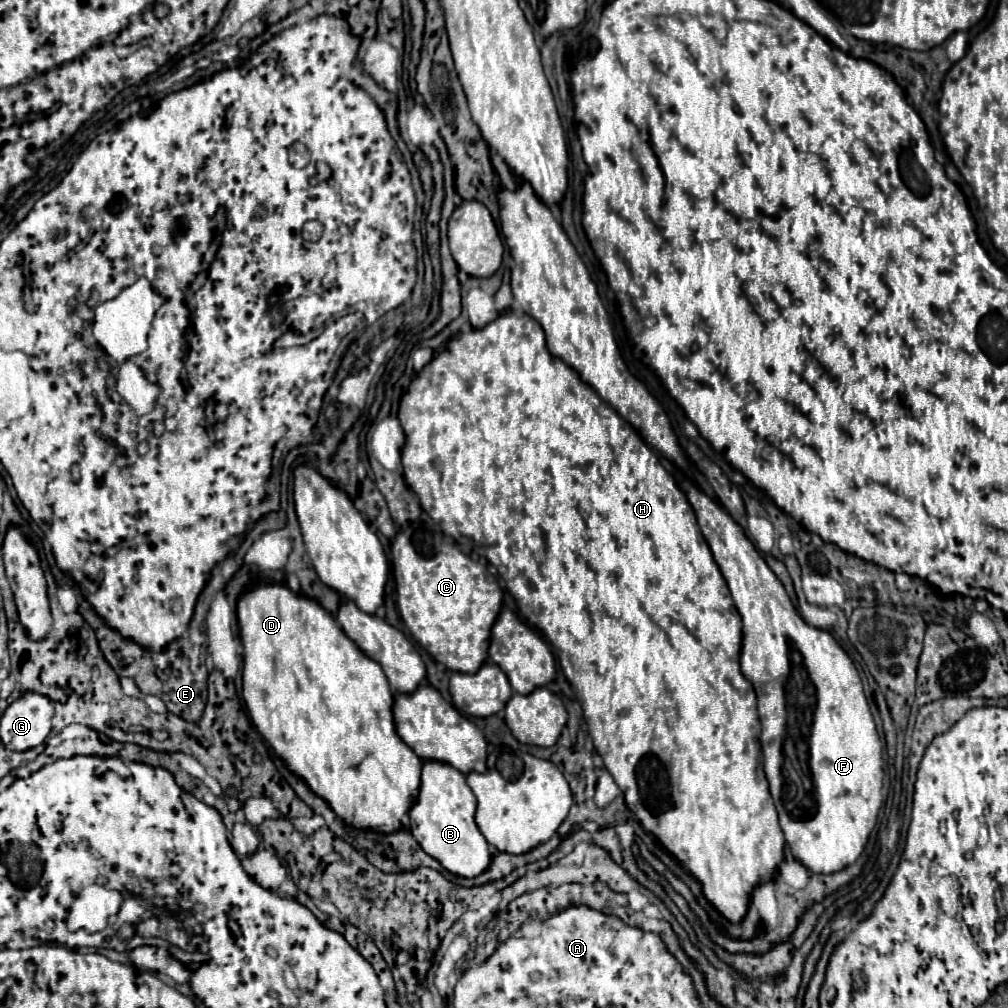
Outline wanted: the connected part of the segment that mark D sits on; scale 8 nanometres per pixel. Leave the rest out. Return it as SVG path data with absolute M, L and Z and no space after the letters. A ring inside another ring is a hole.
M259 585L259 587L247 591L237 603L237 621L239 621L239 627L241 627L241 641L243 641L243 647L245 647L245 655L243 655L243 661L245 661L245 665L243 665L243 699L245 699L249 715L251 715L251 721L255 723L257 731L267 739L267 743L273 747L275 755L317 797L321 797L347 827L351 827L351 829L369 829L369 831L377 831L377 833L397 831L401 827L403 815L411 809L411 805L415 803L415 797L419 793L421 759L405 743L401 743L401 739L395 731L395 723L393 723L395 695L389 687L389 681L387 681L381 665L375 663L373 659L369 659L363 651L359 651L345 637L345 633L341 631L337 621L321 605L317 605L309 597L295 595L293 591L289 591L283 585Z

